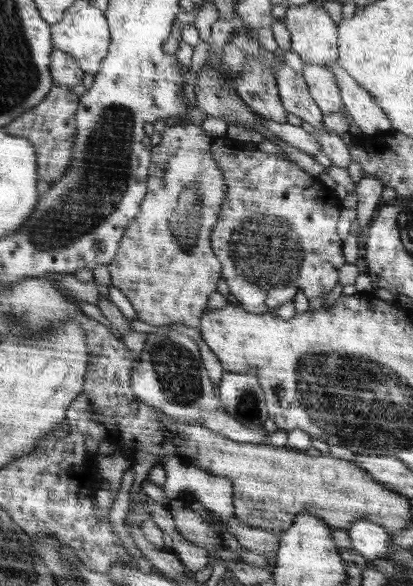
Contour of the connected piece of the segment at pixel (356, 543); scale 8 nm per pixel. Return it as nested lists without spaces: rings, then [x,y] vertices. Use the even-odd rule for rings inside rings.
[[[358,519],[346,530],[352,541],[352,549],[371,563],[374,559],[384,559],[395,551],[388,530],[377,522]]]

